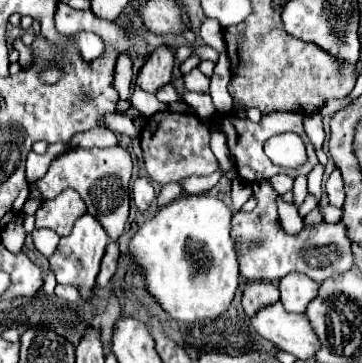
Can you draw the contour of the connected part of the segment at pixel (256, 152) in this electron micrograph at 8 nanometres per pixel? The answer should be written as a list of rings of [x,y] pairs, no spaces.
[[[234,113],[232,115],[226,115],[220,119],[220,129],[224,131],[226,139],[228,139],[228,149],[232,153],[232,159],[236,163],[236,171],[242,179],[248,179],[248,181],[262,181],[262,179],[270,179],[274,177],[276,173],[282,171],[282,167],[276,167],[266,155],[264,155],[264,141],[270,137],[270,135],[278,135],[278,133],[286,133],[286,131],[294,131],[298,135],[304,135],[304,143],[306,143],[306,151],[308,155],[316,155],[310,139],[306,137],[306,131],[304,131],[304,115],[302,113],[268,113],[262,117],[260,123],[252,123],[248,119],[238,119]]]

